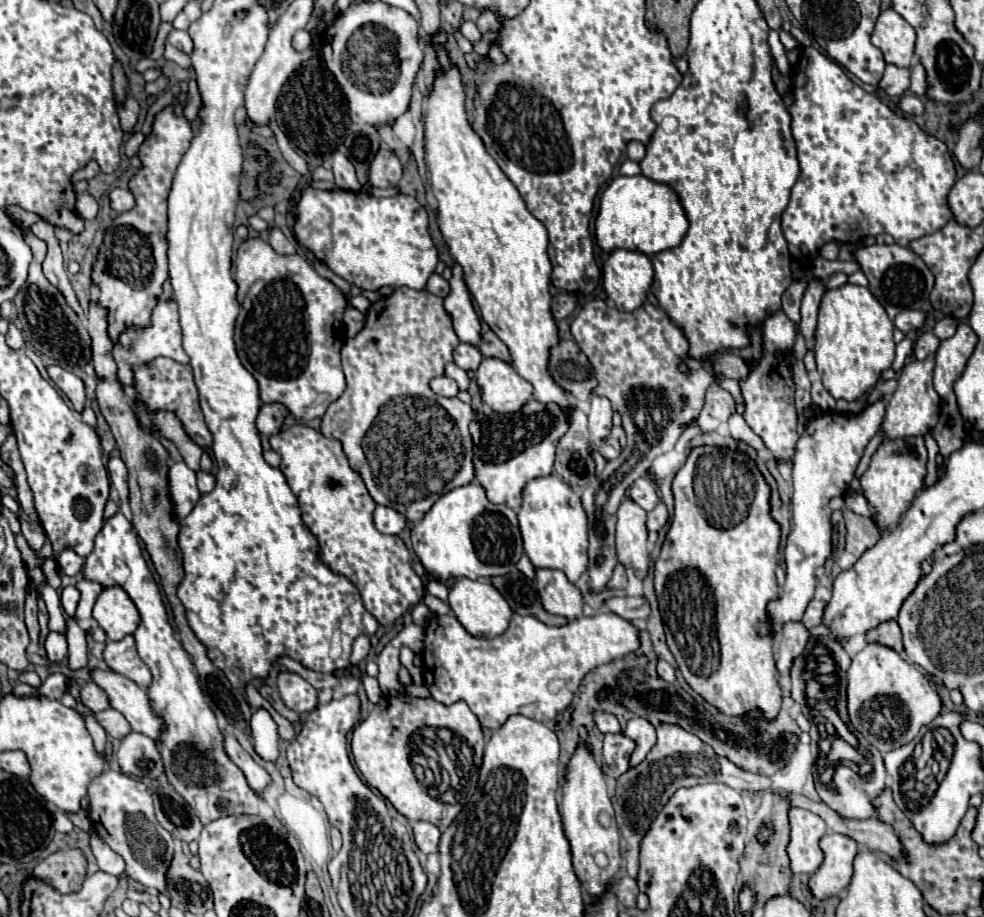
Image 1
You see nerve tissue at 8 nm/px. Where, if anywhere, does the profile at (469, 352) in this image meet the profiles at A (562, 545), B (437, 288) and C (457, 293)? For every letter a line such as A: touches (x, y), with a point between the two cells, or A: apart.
A: apart
B: apart
C: touches (469, 343)

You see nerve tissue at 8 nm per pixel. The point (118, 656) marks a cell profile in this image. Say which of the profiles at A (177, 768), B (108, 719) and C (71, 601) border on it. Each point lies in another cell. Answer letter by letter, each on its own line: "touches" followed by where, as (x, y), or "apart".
A: touches (142, 661)
B: apart
C: apart

